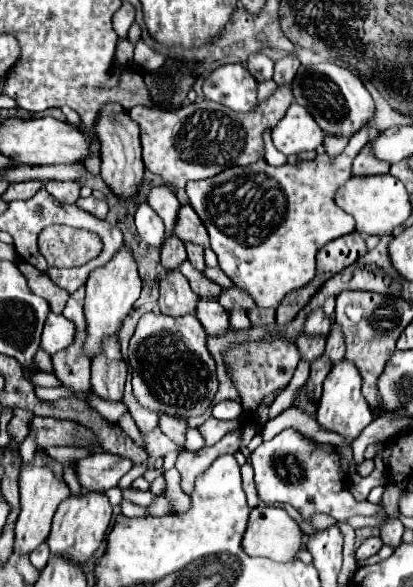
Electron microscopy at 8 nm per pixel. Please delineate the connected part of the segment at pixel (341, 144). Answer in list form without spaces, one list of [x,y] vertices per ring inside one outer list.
[[[325,135],[325,143],[323,145],[327,147],[327,155],[335,157],[335,155],[339,155],[345,149],[347,139],[329,139],[329,135]]]

